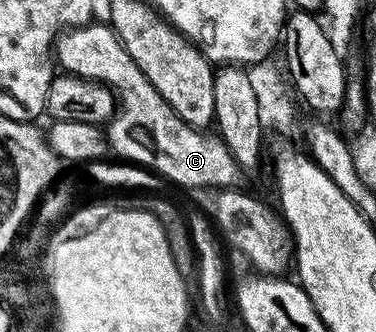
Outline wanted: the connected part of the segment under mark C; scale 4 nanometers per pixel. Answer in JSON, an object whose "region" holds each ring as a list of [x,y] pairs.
{"region":[[[108,24],[75,25],[57,35],[55,61],[69,75],[86,77],[113,90],[115,108],[107,122],[107,145],[118,153],[118,158],[144,167],[154,174],[166,177],[185,189],[232,189],[240,186],[243,170],[220,136],[187,124],[151,87],[147,75],[139,71],[139,63],[127,55],[116,31]]]}

